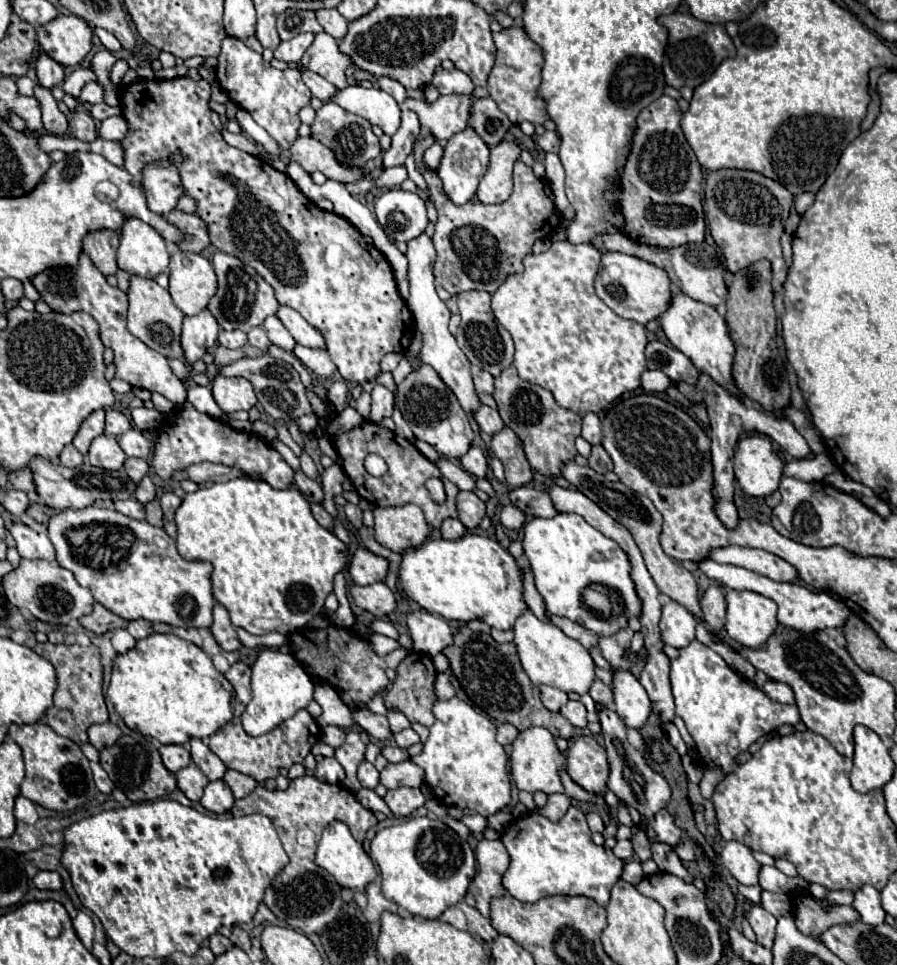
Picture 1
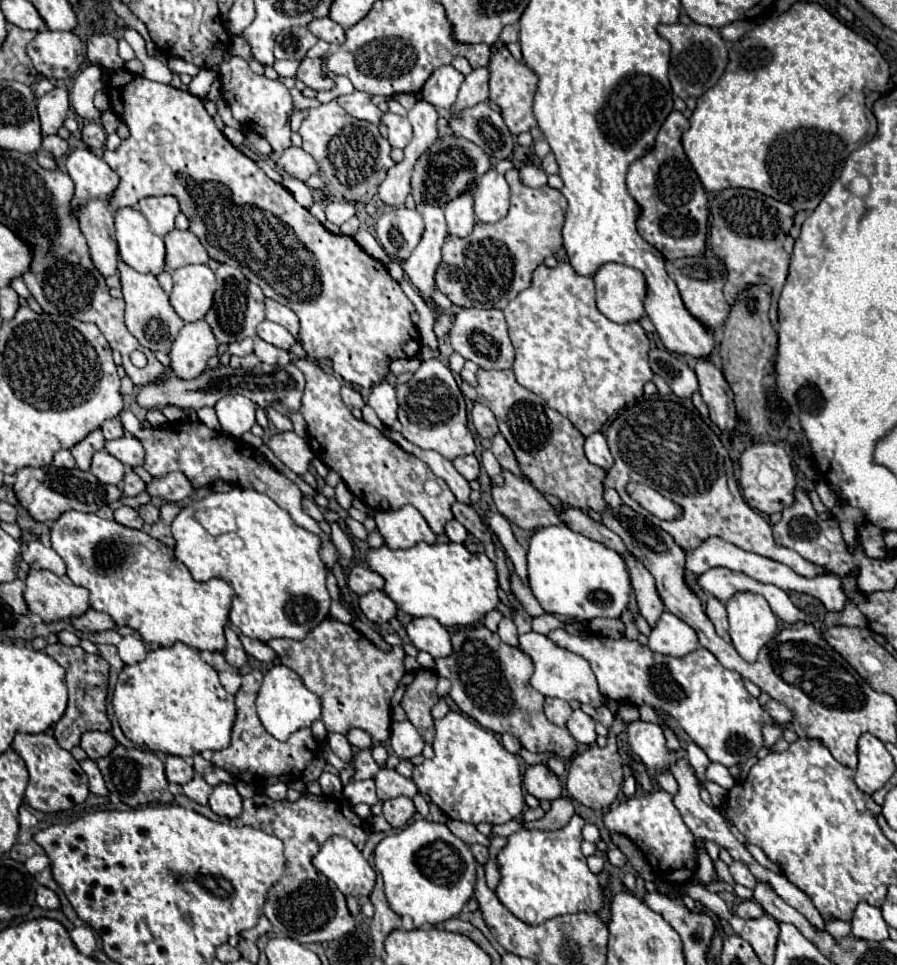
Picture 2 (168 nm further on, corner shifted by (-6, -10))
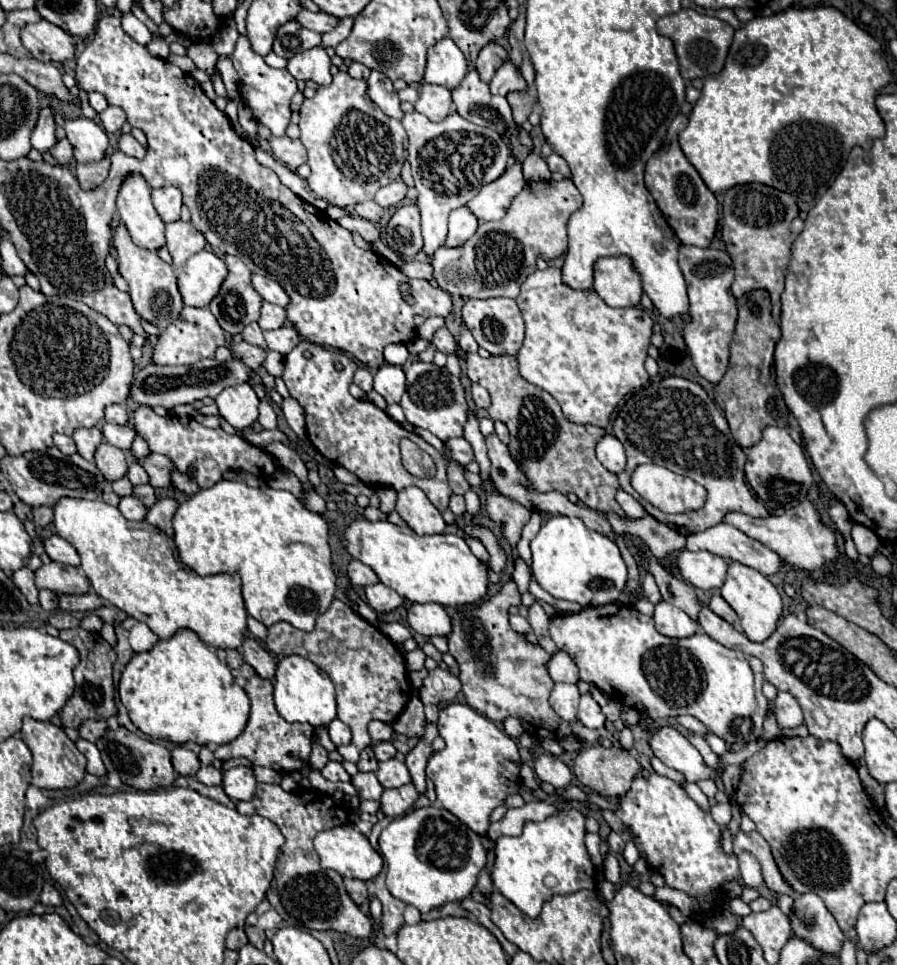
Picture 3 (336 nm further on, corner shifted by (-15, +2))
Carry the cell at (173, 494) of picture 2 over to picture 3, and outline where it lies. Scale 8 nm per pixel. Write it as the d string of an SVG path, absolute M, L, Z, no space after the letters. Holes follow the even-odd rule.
M151 453L147 459L143 461L137 461L139 465L145 467L145 471L149 473L149 483L157 489L157 487L163 487L163 489L171 489L171 473L175 471L175 465L171 465L171 461L167 461L167 457L159 455L159 453Z

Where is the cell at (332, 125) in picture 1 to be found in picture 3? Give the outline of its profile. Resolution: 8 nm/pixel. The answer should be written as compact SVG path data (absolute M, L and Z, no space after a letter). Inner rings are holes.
M337 73L333 77L333 83L327 87L319 87L317 95L313 99L305 99L301 105L301 141L307 147L309 153L309 167L311 175L307 179L309 189L321 197L327 199L331 205L339 207L355 207L361 201L373 199L375 193L391 183L403 167L403 161L407 157L407 133L401 125L401 121L387 117L367 95L365 95L365 81L353 79L349 73Z

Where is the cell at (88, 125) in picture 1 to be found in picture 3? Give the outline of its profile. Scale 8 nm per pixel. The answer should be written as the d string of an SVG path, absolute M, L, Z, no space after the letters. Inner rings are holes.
M107 107L99 115L99 121L101 121L101 125L103 125L103 129L107 133L117 133L121 129L121 125L127 121L127 117L125 117L123 109L119 109L119 107Z

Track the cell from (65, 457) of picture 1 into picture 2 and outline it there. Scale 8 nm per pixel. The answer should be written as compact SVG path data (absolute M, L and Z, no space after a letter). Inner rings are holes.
M58 451L54 453L54 461L52 461L54 467L62 467L62 469L74 469L76 463L74 463L74 457L70 451Z

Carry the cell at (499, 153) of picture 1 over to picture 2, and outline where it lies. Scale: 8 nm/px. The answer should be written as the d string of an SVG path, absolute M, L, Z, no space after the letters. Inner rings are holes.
M494 167L482 181L478 181L478 189L474 191L474 215L480 223L496 223L506 217L510 207L510 187Z

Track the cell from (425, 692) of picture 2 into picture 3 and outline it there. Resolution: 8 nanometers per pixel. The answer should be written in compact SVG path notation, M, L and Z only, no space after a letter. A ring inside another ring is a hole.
M437 667L427 673L423 687L419 689L419 695L423 705L431 705L431 703L439 705L439 703L451 701L459 691L461 691L459 679L453 677L449 671Z

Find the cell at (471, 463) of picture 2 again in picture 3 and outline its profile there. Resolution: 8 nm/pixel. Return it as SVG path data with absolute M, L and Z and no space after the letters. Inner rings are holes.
M457 437L457 439L449 439L445 441L445 445L451 449L451 455L457 463L461 463L463 467L469 465L471 461L475 461L475 455L473 455L473 447L471 443L465 439L465 437Z

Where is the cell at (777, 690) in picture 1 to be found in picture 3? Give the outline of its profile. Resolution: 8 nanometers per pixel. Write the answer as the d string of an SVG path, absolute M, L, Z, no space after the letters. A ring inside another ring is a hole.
M779 691L775 697L775 717L779 727L799 727L803 723L803 711L799 701L787 691Z

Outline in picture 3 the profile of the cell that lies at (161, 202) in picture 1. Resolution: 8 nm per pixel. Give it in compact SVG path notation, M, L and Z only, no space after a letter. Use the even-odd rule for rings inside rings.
M169 185L169 187L153 189L151 199L153 199L153 205L155 205L159 217L163 219L163 223L171 223L171 221L179 219L183 201L181 201L181 191L177 187Z

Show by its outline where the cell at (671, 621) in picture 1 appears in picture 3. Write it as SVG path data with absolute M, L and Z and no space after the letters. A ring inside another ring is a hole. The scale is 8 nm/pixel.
M661 601L655 607L653 621L661 635L675 637L675 639L691 637L701 629L701 625L697 621L691 621L691 617L687 617L687 613L683 613L683 609L679 609L667 601Z

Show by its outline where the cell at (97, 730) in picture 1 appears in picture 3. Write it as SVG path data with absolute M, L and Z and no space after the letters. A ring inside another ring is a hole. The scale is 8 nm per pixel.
M97 719L97 721L85 721L79 729L79 735L91 743L95 743L99 737L103 737L103 733L107 731L107 721Z

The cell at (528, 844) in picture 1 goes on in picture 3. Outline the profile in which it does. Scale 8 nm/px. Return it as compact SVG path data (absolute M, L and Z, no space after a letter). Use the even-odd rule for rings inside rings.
M577 809L557 813L541 823L529 821L521 837L499 837L495 855L493 885L529 917L539 917L543 903L557 893L595 889L595 867L585 849L585 815Z

